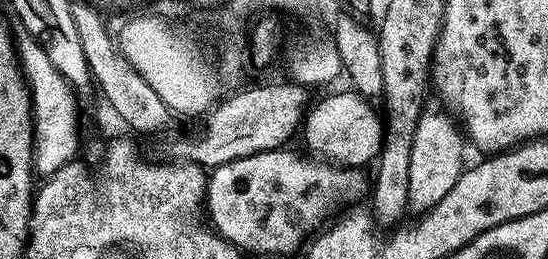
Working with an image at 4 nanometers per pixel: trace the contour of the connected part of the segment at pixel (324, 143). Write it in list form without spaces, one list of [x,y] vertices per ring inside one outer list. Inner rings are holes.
[[[347,89],[340,91],[337,95],[328,95],[325,99],[320,99],[309,106],[302,124],[302,136],[304,143],[309,147],[307,150],[313,156],[321,160],[334,163],[342,167],[354,167],[357,169],[367,168],[367,163],[371,164],[379,156],[380,148],[384,145],[385,124],[382,122],[382,115],[379,110],[371,107],[373,105],[367,98],[364,98],[356,91]]]

